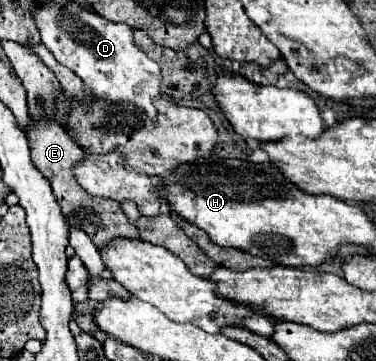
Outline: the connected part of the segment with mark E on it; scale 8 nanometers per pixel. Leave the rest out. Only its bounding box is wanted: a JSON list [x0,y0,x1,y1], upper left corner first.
[26,121,138,249]

